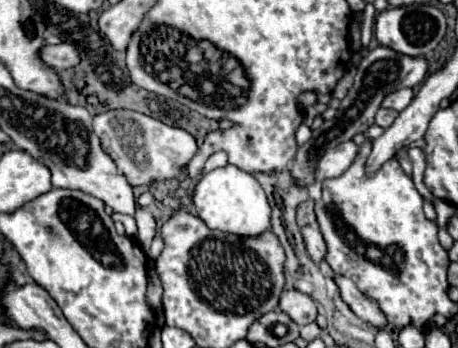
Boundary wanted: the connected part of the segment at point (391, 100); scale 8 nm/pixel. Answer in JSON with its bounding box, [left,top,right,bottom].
[382,88,414,112]

